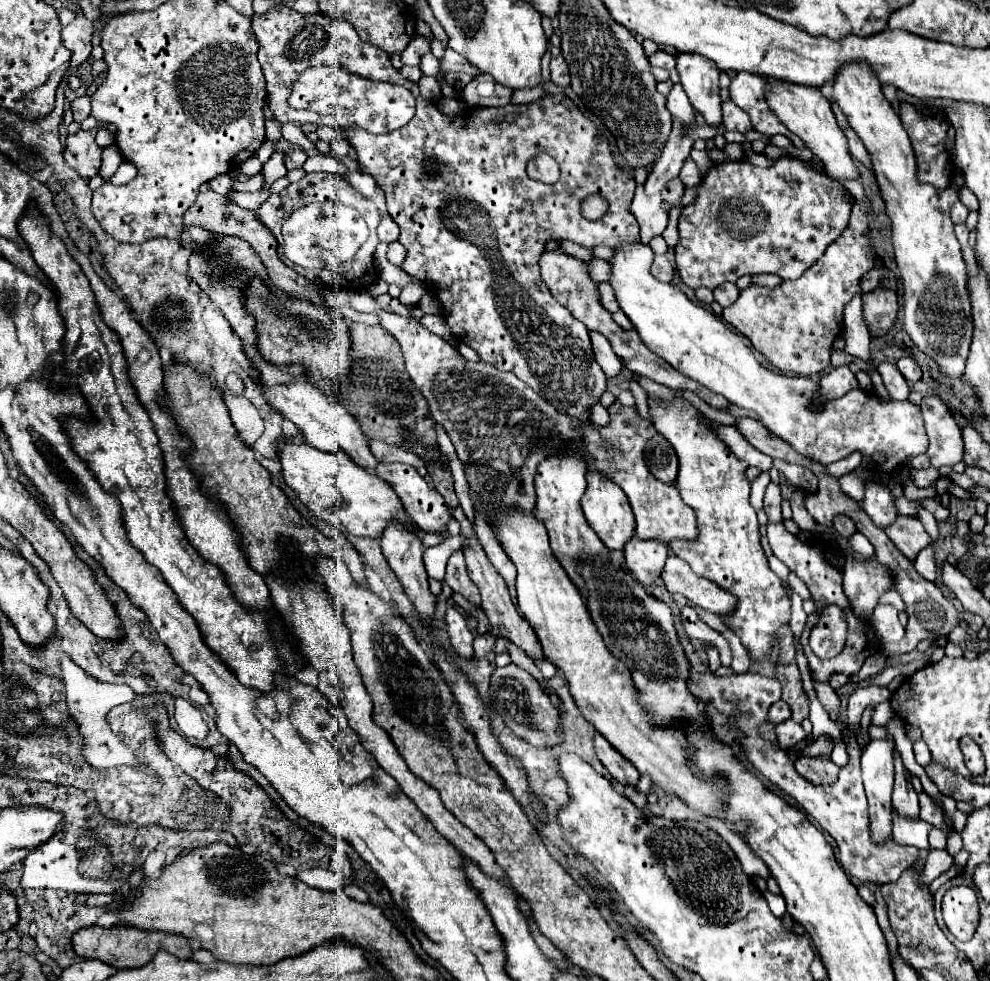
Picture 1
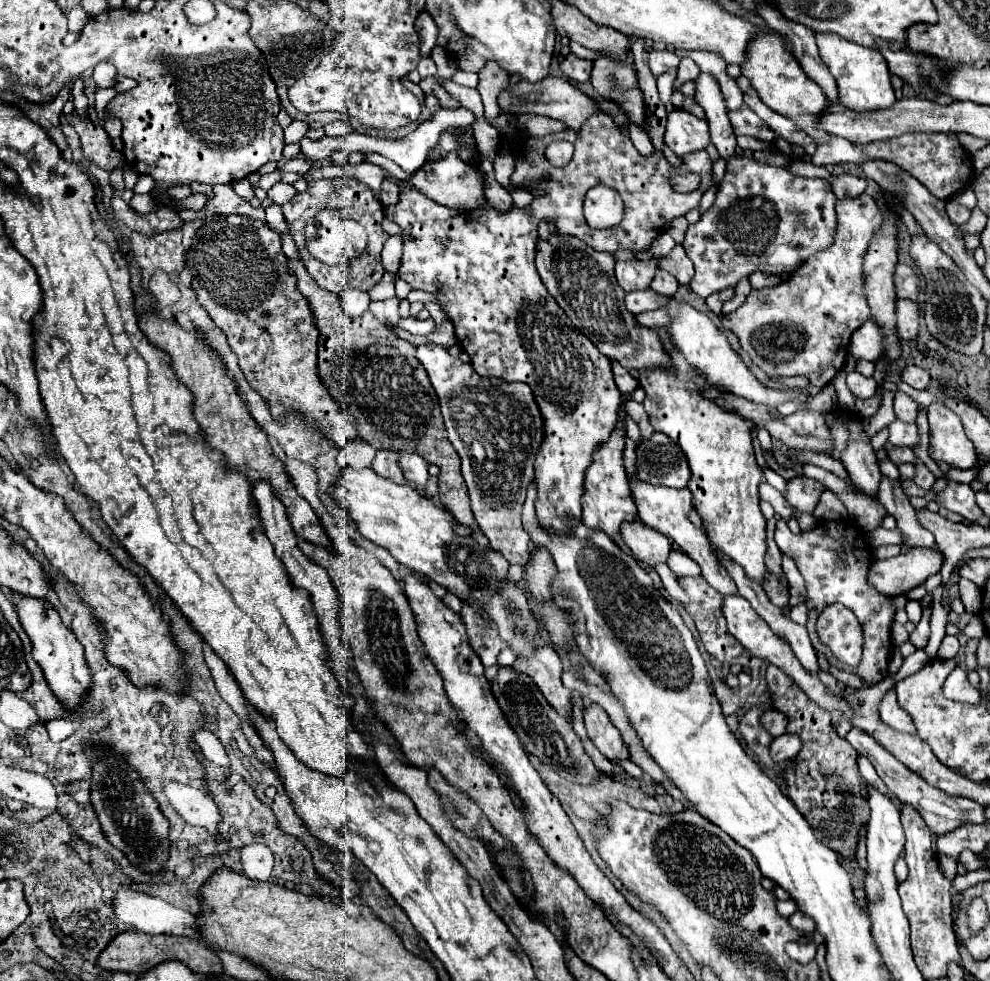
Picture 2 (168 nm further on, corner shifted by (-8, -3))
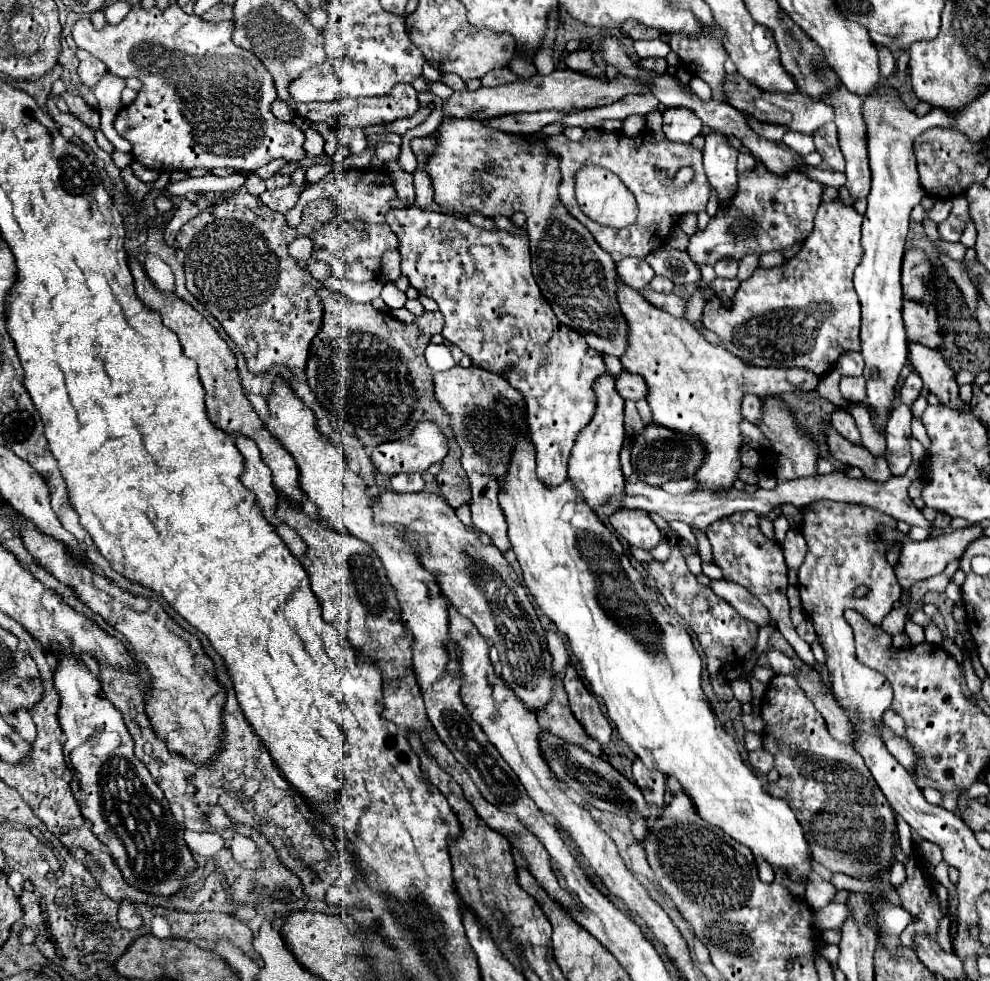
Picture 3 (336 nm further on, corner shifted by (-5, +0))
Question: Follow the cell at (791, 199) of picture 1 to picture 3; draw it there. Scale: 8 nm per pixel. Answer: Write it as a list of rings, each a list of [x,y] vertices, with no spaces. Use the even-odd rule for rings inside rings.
[[[762,163],[756,169],[738,173],[738,191],[728,209],[718,209],[716,217],[704,231],[690,237],[688,255],[696,265],[714,265],[724,257],[742,259],[746,255],[762,255],[772,249],[790,249],[794,243],[804,241],[812,231],[812,221],[822,197],[822,183],[806,175],[790,173],[788,177],[772,175]]]

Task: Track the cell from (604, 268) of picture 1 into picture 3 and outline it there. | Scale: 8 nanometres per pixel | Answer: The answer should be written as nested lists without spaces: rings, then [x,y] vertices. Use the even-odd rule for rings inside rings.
[[[628,257],[628,259],[622,259],[618,265],[616,265],[616,271],[620,275],[620,279],[630,285],[632,289],[644,289],[648,287],[648,283],[652,281],[654,277],[654,269],[642,261],[642,259],[634,259],[634,257]]]

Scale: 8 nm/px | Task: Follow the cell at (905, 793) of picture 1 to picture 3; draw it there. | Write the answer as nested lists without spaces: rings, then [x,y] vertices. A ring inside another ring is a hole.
[[[896,851],[896,859],[906,865],[906,873],[908,873],[906,883],[898,887],[902,907],[918,917],[918,921],[908,925],[906,931],[900,935],[900,943],[904,947],[912,947],[916,933],[926,933],[930,939],[936,939],[938,919],[942,917],[942,911],[940,911],[940,903],[934,889],[928,887],[922,875],[922,867],[916,855],[906,857],[902,851]]]

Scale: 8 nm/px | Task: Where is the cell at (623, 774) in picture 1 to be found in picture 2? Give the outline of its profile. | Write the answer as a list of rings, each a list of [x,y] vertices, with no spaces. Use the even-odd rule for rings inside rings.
[[[585,706],[585,728],[593,744],[599,748],[601,754],[605,754],[609,760],[619,762],[629,758],[629,748],[623,742],[621,732],[611,724],[607,712],[597,706]]]

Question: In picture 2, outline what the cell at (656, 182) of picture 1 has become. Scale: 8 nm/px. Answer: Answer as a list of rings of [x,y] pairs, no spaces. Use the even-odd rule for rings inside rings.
[[[673,110],[669,112],[667,132],[665,132],[665,144],[677,154],[685,156],[689,152],[705,150],[709,144],[709,126],[705,120],[685,112],[685,110]]]

